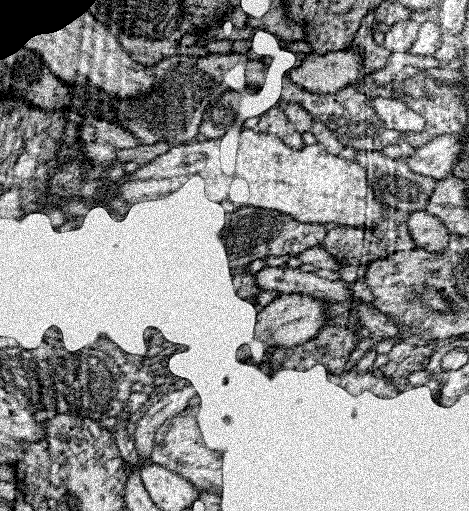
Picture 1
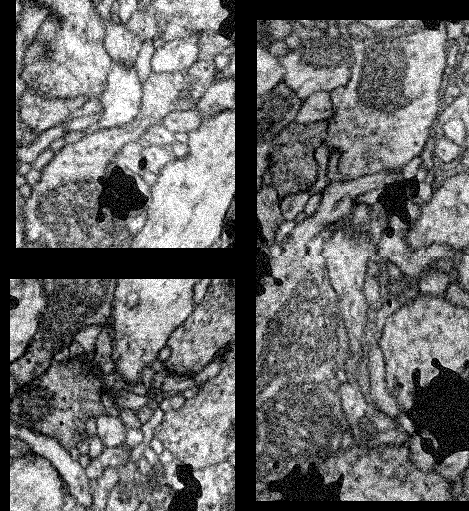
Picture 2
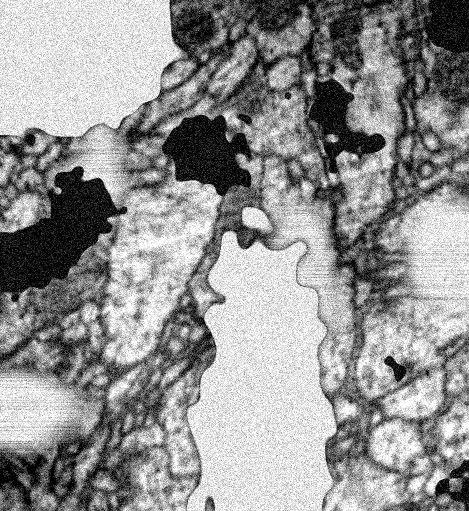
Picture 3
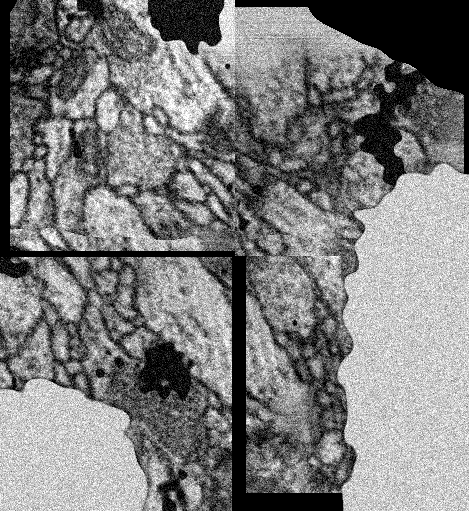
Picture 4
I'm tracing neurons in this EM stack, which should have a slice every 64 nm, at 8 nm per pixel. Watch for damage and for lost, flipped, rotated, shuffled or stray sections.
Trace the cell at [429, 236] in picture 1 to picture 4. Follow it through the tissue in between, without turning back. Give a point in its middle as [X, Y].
[109, 108]

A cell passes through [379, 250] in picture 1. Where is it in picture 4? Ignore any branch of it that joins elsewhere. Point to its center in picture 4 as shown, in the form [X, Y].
[143, 160]

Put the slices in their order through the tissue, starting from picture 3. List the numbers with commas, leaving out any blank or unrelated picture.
3, 4, 2, 1

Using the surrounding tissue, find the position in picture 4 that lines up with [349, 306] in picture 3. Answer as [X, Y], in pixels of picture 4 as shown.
[325, 209]

